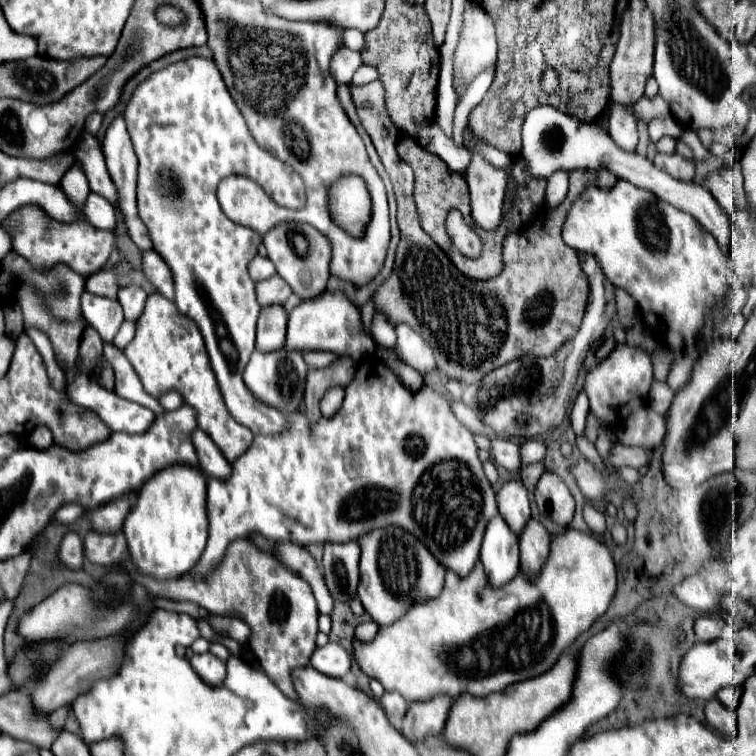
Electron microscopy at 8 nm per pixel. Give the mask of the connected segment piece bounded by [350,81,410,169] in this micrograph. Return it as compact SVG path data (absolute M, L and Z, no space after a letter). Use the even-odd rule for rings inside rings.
M372 81L368 85L350 85L350 93L358 111L358 117L370 135L378 157L386 169L410 169L400 155L396 153L398 127L390 121L384 105L384 87L380 81Z

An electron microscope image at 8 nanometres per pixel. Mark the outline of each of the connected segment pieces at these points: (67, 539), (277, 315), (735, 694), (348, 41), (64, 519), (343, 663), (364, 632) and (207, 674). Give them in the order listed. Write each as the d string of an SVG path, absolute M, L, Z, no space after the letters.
M68 531L62 537L62 543L60 543L60 561L68 569L82 569L84 551L82 551L82 539L80 539L78 533Z
M282 305L262 307L256 329L256 349L268 349L268 351L280 349L284 345L286 319L288 315Z
M722 687L720 689L720 693L718 693L718 697L720 697L720 701L728 707L728 709L732 709L732 711L736 711L738 709L738 701L740 701L740 689L736 689L736 687Z
M346 29L344 31L344 45L354 49L354 51L362 51L362 47L364 47L364 35L358 29Z
M64 503L64 505L54 513L54 519L56 519L58 523L62 523L62 525L70 525L70 523L74 523L76 519L80 519L82 513L84 513L84 509L82 509L80 505L76 505L76 503Z
M330 641L324 647L316 647L310 665L324 675L346 677L350 673L350 655L342 645Z
M366 621L366 623L362 623L362 625L356 629L354 639L362 641L362 643L368 643L368 641L372 641L372 639L376 637L376 631L378 631L378 625L376 625L374 621Z
M202 653L194 655L190 659L192 669L198 673L198 677L208 685L208 687L222 687L226 679L226 665L218 661L212 653Z

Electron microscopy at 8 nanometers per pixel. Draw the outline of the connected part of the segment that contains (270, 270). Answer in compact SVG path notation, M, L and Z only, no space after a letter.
M256 255L248 266L249 275L252 275L254 282L262 281L262 279L268 279L274 275L274 265L268 257L260 257Z

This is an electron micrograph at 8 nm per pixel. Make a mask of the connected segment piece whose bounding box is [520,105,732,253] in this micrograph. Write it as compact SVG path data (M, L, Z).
M538 105L524 119L520 159L524 163L524 169L532 177L540 177L540 179L548 179L556 171L570 173L574 169L600 169L600 167L604 167L604 169L612 171L618 179L626 179L642 189L650 189L660 199L670 201L672 205L678 205L678 209L686 209L690 215L698 217L698 221L708 231L712 231L712 235L718 239L722 251L730 253L730 233L732 233L730 219L728 219L728 213L724 213L724 209L720 207L720 203L714 199L714 195L702 185L684 183L684 181L670 177L668 173L662 173L646 157L622 151L612 141L612 137L602 129L598 119L582 121L582 119L572 117L568 113L562 113L550 105Z

